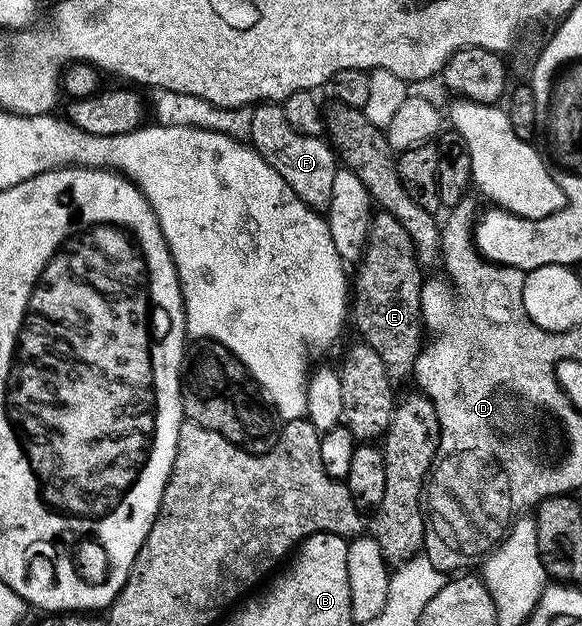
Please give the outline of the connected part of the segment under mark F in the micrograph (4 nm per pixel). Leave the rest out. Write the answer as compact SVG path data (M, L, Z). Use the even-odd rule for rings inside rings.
M261 103L251 107L253 125L249 136L250 146L265 160L297 193L305 205L316 209L325 209L329 197L333 197L333 177L337 170L337 156L328 140L318 135L297 133L289 121L285 121L282 106L277 103Z

